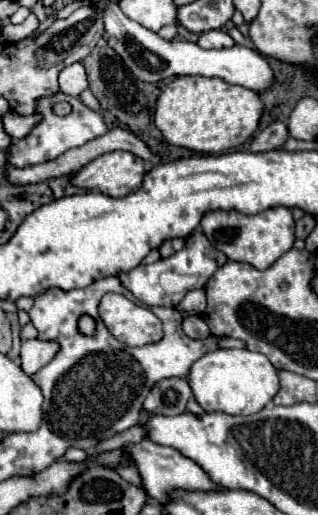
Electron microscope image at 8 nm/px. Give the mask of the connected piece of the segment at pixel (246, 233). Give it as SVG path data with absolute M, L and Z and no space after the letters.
M276 207L256 215L242 215L238 211L210 211L202 219L202 229L208 241L230 261L244 261L256 269L268 269L278 257L294 245L294 219L290 209Z

